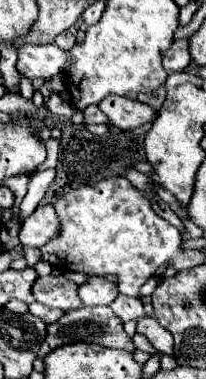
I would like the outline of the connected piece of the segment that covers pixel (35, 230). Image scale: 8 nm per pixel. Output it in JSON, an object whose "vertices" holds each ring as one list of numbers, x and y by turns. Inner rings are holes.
{"vertices":[[52,204,48,206,38,206,22,224,20,230,20,242,22,246,34,246,42,248,46,246,52,238,58,236,60,220]]}

